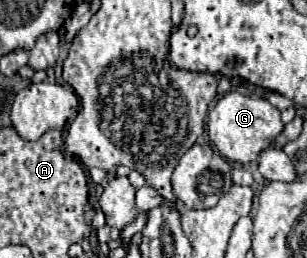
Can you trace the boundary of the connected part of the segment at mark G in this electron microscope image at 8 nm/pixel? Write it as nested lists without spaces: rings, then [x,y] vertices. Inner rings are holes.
[[[237,91],[225,93],[207,115],[207,133],[211,143],[229,161],[251,163],[257,159],[259,151],[271,147],[283,129],[281,113],[265,97],[241,95]]]

